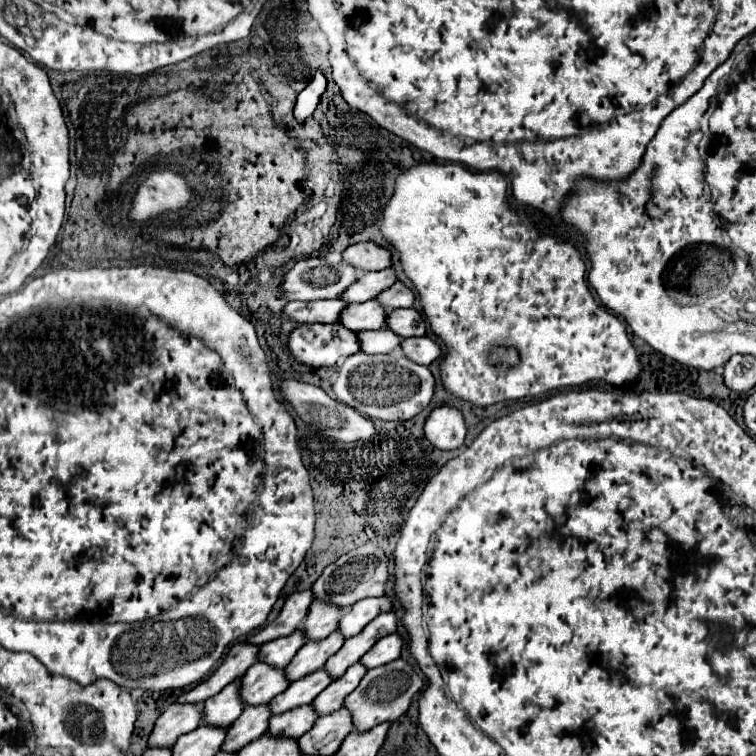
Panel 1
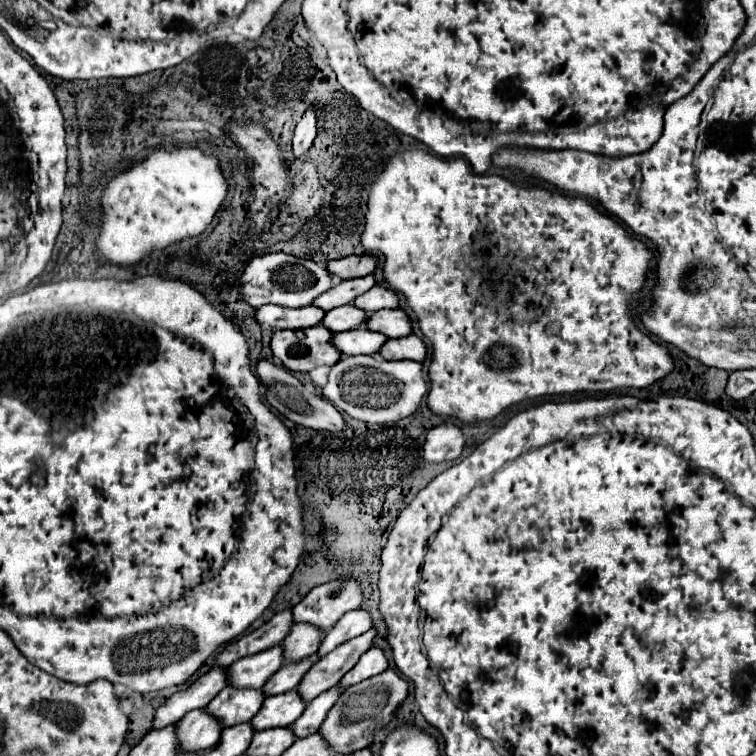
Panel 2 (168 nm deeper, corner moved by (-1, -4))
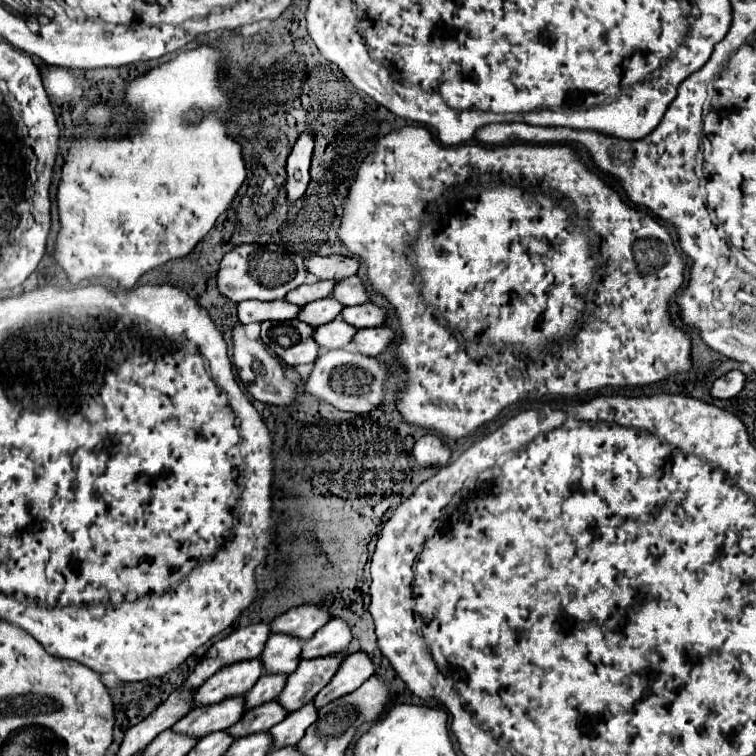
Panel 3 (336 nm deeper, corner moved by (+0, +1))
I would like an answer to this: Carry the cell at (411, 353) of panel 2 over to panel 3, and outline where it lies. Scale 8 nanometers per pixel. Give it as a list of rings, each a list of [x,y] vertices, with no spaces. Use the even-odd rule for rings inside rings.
[[[363,328],[353,338],[353,348],[365,356],[379,356],[397,340],[393,328]]]

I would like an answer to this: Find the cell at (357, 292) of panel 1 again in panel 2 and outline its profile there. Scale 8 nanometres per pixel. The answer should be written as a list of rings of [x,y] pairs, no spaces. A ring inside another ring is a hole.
[[[366,275],[366,277],[358,277],[358,279],[346,279],[346,281],[338,281],[334,287],[330,287],[328,291],[324,291],[322,295],[318,295],[312,305],[320,307],[324,311],[352,303],[352,297],[356,297],[358,293],[366,293],[372,285],[374,285],[374,277]]]

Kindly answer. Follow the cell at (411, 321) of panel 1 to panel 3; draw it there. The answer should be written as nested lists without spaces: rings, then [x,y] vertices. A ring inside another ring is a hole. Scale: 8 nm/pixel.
[[[373,302],[349,306],[343,308],[343,320],[355,328],[377,328],[377,326],[385,326],[387,310]]]

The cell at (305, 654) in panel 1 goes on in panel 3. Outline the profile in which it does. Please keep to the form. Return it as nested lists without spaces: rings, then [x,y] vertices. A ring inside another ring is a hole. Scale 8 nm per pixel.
[[[263,674],[257,684],[245,694],[247,710],[261,706],[269,700],[275,700],[287,684],[287,674]]]

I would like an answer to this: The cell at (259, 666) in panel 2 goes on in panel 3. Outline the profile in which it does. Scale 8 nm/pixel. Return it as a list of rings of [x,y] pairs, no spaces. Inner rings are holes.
[[[259,658],[247,662],[243,660],[239,664],[229,664],[227,668],[223,668],[223,672],[215,672],[211,680],[207,680],[203,686],[195,690],[193,706],[207,706],[229,696],[243,696],[259,680],[261,674],[263,674],[263,664]]]

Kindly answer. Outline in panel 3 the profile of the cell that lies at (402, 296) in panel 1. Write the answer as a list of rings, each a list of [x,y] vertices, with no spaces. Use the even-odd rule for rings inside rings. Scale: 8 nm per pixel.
[[[351,276],[351,278],[345,278],[343,282],[339,282],[335,286],[335,292],[333,296],[343,304],[343,306],[359,306],[359,304],[365,304],[369,302],[369,292],[363,284],[363,280],[359,276]]]

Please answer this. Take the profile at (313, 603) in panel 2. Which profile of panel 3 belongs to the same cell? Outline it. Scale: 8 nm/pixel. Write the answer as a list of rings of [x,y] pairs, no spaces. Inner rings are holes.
[[[303,604],[303,606],[291,608],[285,614],[277,616],[271,622],[271,632],[293,634],[293,636],[299,636],[303,640],[309,640],[329,620],[331,620],[331,616],[329,616],[325,606]]]

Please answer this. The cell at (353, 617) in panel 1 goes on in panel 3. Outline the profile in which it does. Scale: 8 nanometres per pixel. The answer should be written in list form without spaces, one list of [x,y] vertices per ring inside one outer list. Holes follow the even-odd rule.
[[[331,618],[315,636],[303,642],[303,658],[319,658],[343,652],[351,642],[351,628],[343,618]]]

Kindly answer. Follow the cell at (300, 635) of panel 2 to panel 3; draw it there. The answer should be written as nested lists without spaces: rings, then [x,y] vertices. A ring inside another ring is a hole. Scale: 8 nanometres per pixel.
[[[271,634],[261,654],[265,670],[269,674],[295,672],[295,668],[301,662],[301,648],[303,648],[303,640],[291,640],[291,636]]]

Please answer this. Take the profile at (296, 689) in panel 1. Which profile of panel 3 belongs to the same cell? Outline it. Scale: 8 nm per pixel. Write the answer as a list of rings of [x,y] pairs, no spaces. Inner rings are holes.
[[[271,700],[259,708],[251,708],[245,712],[245,716],[231,728],[227,728],[227,732],[233,738],[243,738],[247,734],[255,734],[255,732],[265,732],[269,728],[273,728],[275,724],[283,722],[287,718],[287,710],[281,708],[281,704],[277,700]]]

